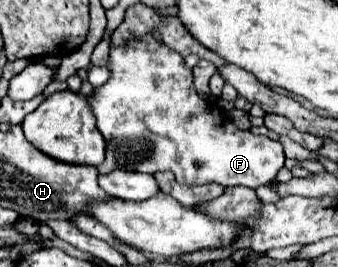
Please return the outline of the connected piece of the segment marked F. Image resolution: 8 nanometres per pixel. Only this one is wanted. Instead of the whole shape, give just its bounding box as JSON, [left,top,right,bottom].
[89,35,285,189]

